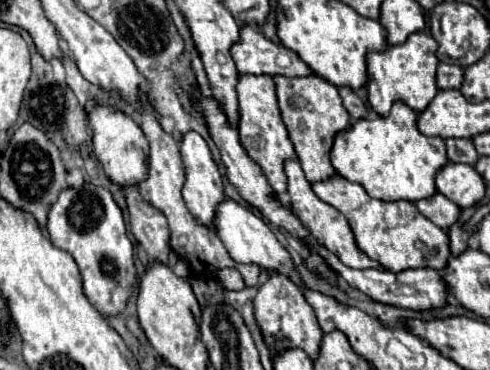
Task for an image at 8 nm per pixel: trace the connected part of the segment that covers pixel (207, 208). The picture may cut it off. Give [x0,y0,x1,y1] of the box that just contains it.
[181,130,225,226]

